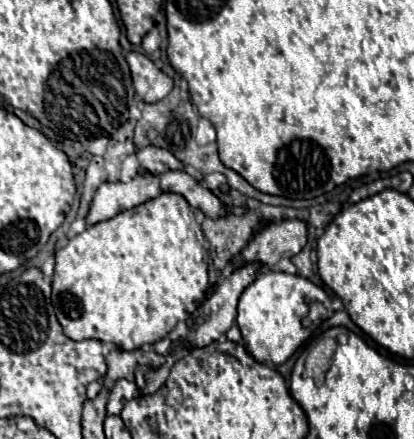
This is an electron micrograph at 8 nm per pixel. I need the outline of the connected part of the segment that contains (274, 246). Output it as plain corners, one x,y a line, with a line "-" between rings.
280,220
264,226
248,246
232,258
232,262
260,262
274,266
280,258
296,256
308,240
308,224
304,220

